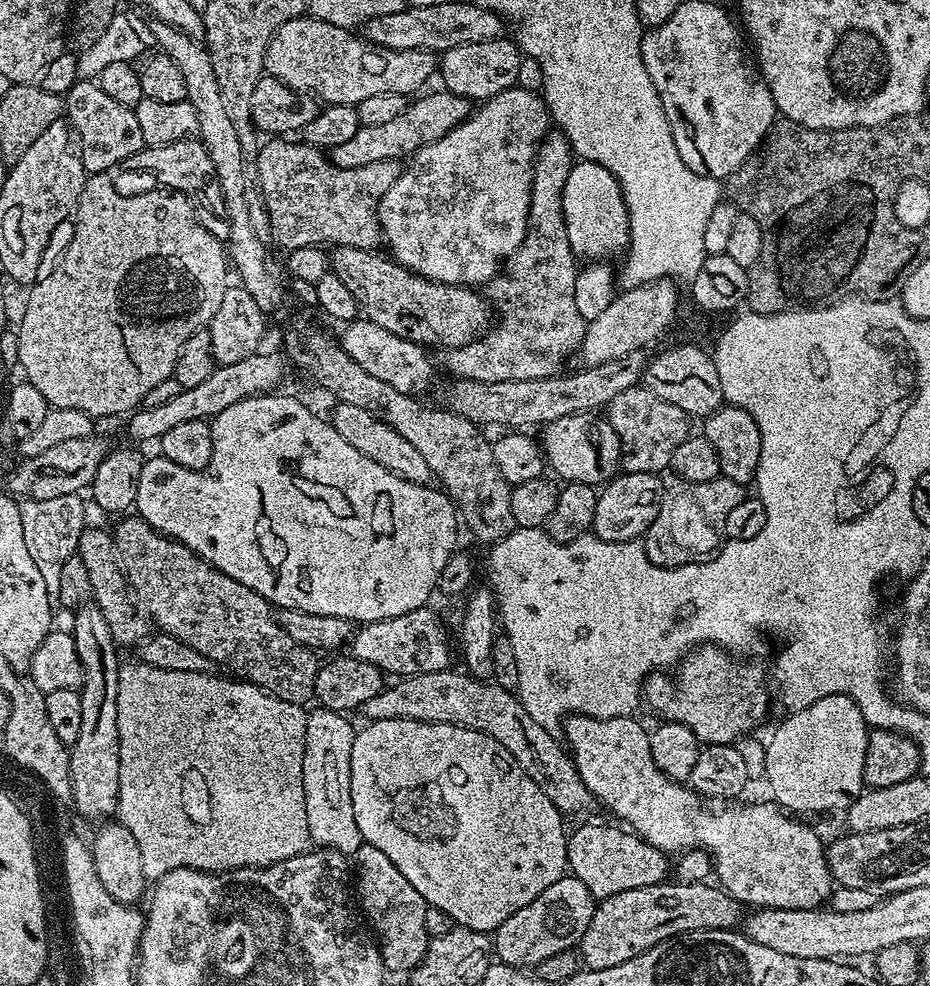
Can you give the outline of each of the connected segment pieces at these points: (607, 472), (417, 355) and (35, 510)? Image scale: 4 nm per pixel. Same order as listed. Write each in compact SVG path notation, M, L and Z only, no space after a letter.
M579 412L578 414L566 414L566 418L554 418L549 424L543 425L542 431L539 433L538 439L540 447L544 449L544 458L549 469L552 468L557 472L555 475L561 481L569 484L590 484L593 486L603 486L608 481L613 480L621 471L622 465L622 446L618 434L614 430L614 426L610 426L610 422L596 412Z
M363 318L349 320L343 325L344 333L338 336L342 350L346 352L367 374L386 382L398 391L422 394L432 380L432 360L427 356L425 345L415 344L406 338L398 338L390 330Z
M76 493L74 495L64 494L57 498L23 499L19 505L26 550L29 551L34 566L41 572L42 579L45 580L49 602L57 603L60 592L62 564L67 558L77 553L77 544L86 527L83 497Z

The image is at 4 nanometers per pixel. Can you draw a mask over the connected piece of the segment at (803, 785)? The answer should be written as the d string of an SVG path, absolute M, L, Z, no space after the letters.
M830 694L826 698L818 698L818 702L814 702L809 708L803 708L797 712L785 715L785 720L777 726L772 732L772 737L766 740L764 744L764 775L763 779L768 780L768 788L772 791L771 799L775 801L781 809L787 810L792 814L804 814L800 812L836 812L846 810L865 791L864 783L864 763L866 762L866 742L868 741L869 726L864 720L862 710L858 710L858 706L854 702L854 698L850 698L846 694Z

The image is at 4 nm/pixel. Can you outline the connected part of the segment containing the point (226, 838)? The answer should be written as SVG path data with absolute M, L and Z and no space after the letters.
M125 663L118 674L118 738L120 739L120 765L118 766L118 798L116 799L116 812L119 823L134 834L138 842L138 850L142 854L142 870L149 881L155 882L166 875L170 870L178 868L201 868L204 872L227 871L230 868L265 868L274 862L282 862L291 856L297 856L309 851L312 839L310 838L310 826L306 822L306 794L302 786L302 754L306 746L306 718L308 712L299 704L291 704L277 696L271 696L269 692L259 688L256 684L247 683L239 678L227 678L223 680L217 674L207 672L187 672L186 670L162 670L155 668L153 664Z

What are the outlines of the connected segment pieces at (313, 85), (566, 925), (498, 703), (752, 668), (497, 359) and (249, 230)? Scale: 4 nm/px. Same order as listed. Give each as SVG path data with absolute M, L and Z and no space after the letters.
M309 14L294 18L283 24L274 38L270 38L264 71L286 82L286 86L296 92L317 101L324 100L320 102L325 105L357 105L374 94L402 94L412 98L425 87L423 84L431 76L437 75L437 53L383 48L363 35L355 34L355 31L316 20Z
M566 874L554 886L546 886L534 902L522 906L494 933L494 956L501 964L521 970L535 969L538 962L550 958L554 954L562 954L562 950L573 950L579 945L582 934L586 934L586 926L590 926L590 918L594 914L597 901L594 893L586 890L585 884L578 877Z
M445 670L443 672L419 672L416 676L405 676L389 683L370 702L366 702L362 709L362 715L365 721L373 720L425 720L427 724L460 724L464 728L473 728L506 746L510 754L514 754L514 762L534 782L538 785L538 790L554 802L554 806L561 814L567 814L569 817L576 816L579 812L592 812L598 808L596 795L585 786L582 778L576 769L576 763L572 761L569 749L565 747L559 739L555 740L553 733L542 722L534 722L533 716L526 711L526 706L522 706L519 696L515 692L508 692L502 686L488 680L478 680L475 676L469 676L467 671L452 672Z
M706 644L703 646L697 646L692 649L691 652L685 655L684 659L680 661L678 667L675 669L676 677L671 680L668 677L668 674L665 674L663 671L657 670L652 673L651 676L648 677L644 682L644 686L642 689L642 700L646 705L648 704L648 708L652 712L657 712L660 715L660 718L663 718L665 721L673 720L674 722L678 722L682 726L690 726L690 730L694 730L694 734L700 740L701 745L706 744L735 744L737 740L740 739L741 736L747 736L749 733L753 731L752 727L755 724L760 724L764 720L764 715L768 712L768 696L764 693L764 672L759 668L756 664L739 664L738 661L735 660L733 653L731 651L725 650L723 648L716 647L715 644Z
M564 134L544 137L536 153L528 232L518 250L503 261L503 274L497 274L486 285L486 299L498 313L498 319L479 340L443 353L444 368L453 372L453 377L489 384L555 376L565 367L564 359L579 349L586 321L574 304L578 257L566 236L562 208L562 192L573 163L572 143Z
M153 19L151 23L152 36L157 44L155 47L170 58L174 58L174 63L178 65L178 70L182 70L182 78L186 81L186 94L190 106L198 110L198 139L206 146L206 154L210 154L215 183L220 183L220 192L224 195L224 208L228 211L226 251L235 275L236 272L240 275L239 287L247 290L250 298L258 302L264 313L272 314L275 308L280 308L284 304L286 284L283 284L275 273L276 270L264 244L265 237L258 230L256 219L252 217L250 210L246 210L244 155L242 146L238 146L238 133L234 130L234 122L230 122L226 105L222 102L222 94L218 91L218 77L214 74L212 56L203 43L192 40L182 30L157 19Z

